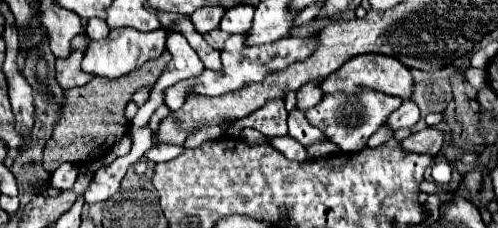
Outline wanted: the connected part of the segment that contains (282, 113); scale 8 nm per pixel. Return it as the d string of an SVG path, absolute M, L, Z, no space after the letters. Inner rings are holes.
M275 99L261 109L253 111L251 115L233 121L231 127L227 127L227 133L231 137L239 137L239 133L247 127L253 127L261 131L265 137L275 137L275 135L285 135L287 133L287 111L285 103L281 99Z

